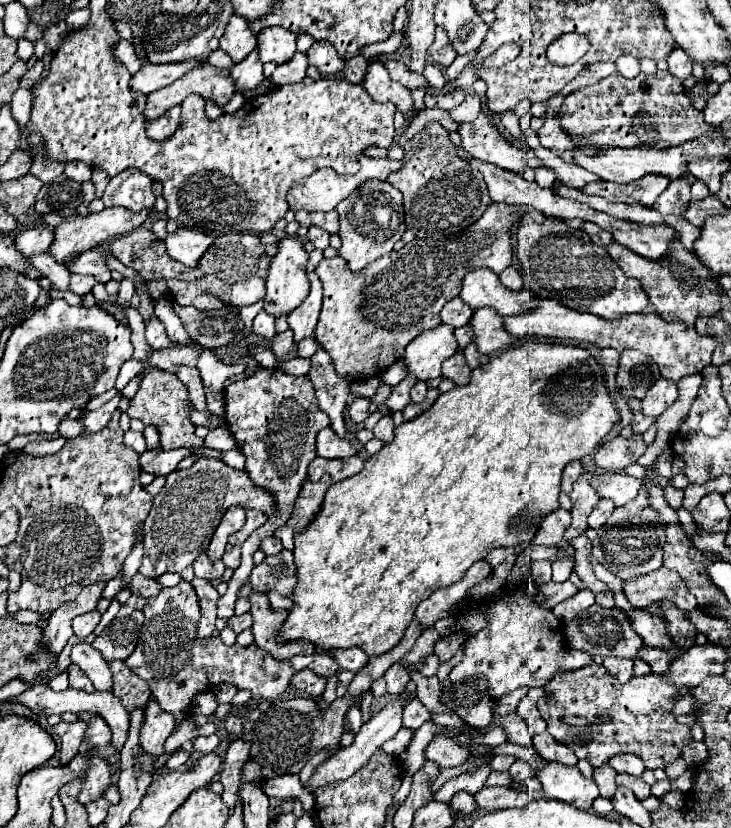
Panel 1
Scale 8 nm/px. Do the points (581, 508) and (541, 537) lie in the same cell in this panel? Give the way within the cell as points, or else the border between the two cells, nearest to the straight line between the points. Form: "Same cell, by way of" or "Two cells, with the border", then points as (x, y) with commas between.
Two cells, with the border (562, 544), (566, 530), (570, 527), (572, 521), (570, 511)

